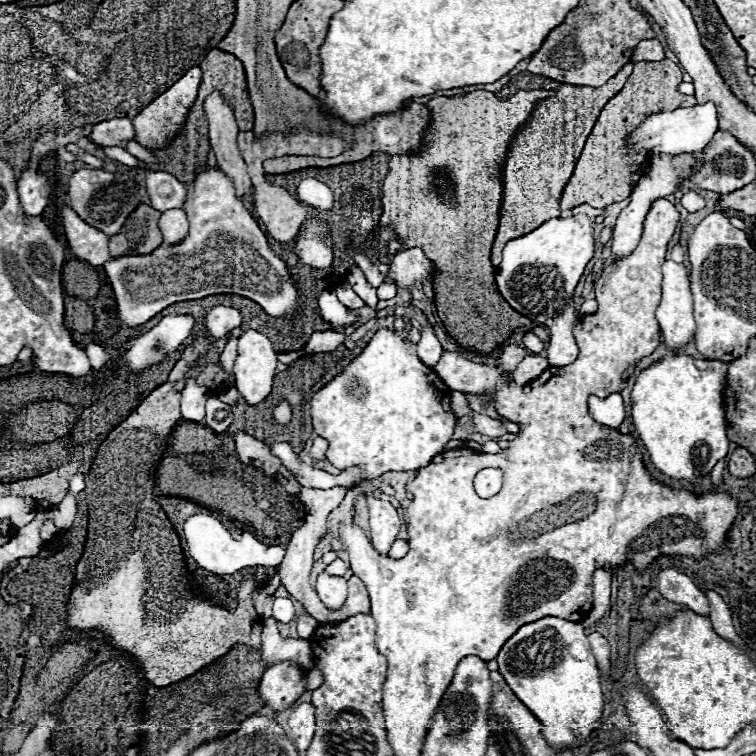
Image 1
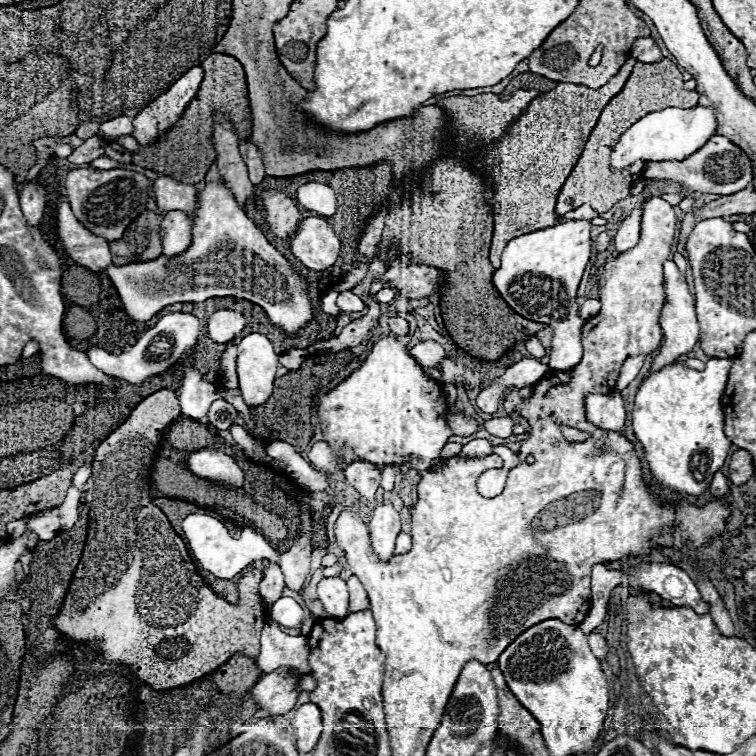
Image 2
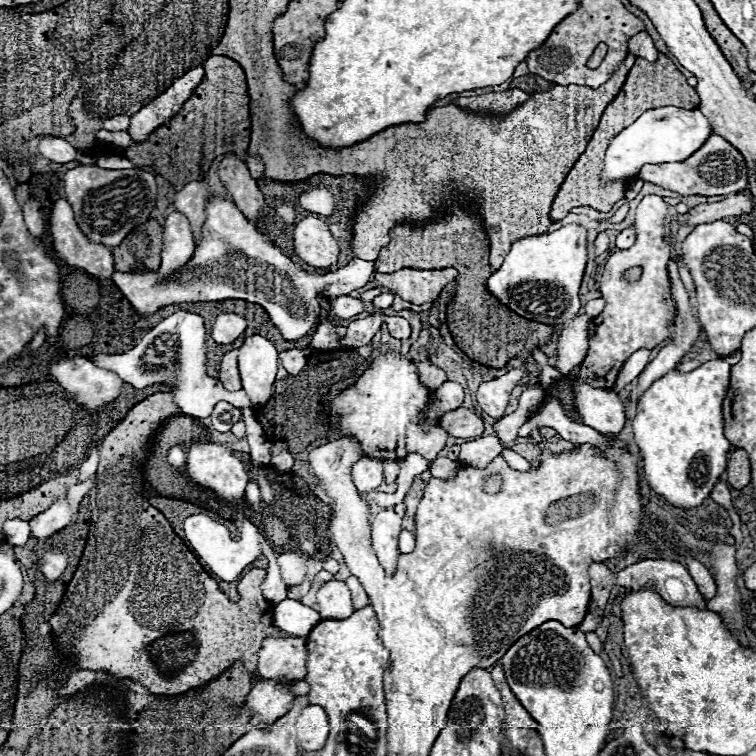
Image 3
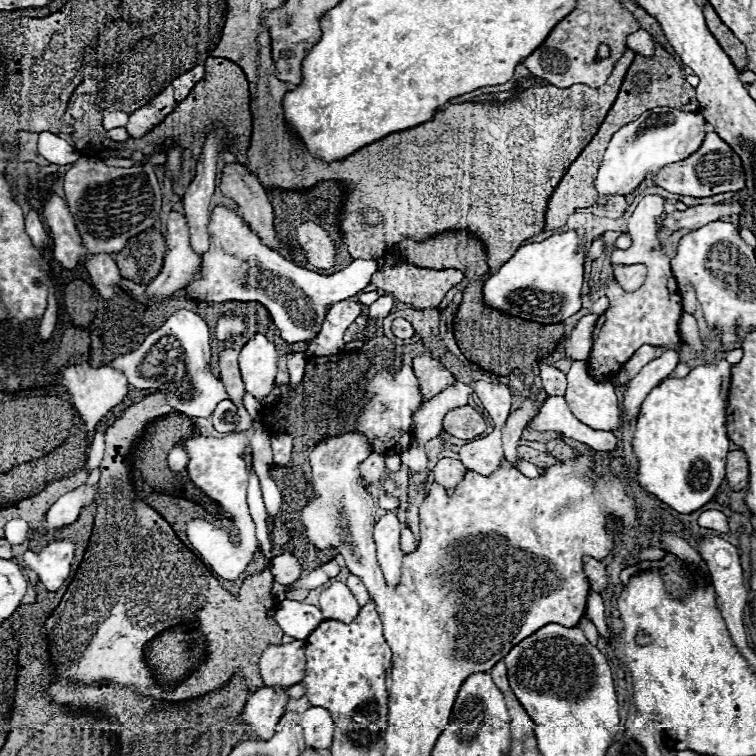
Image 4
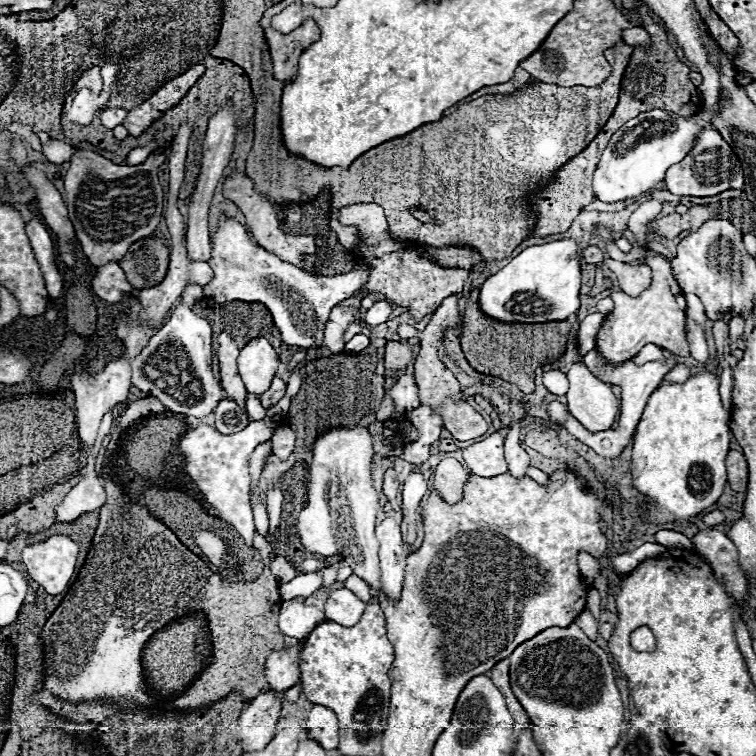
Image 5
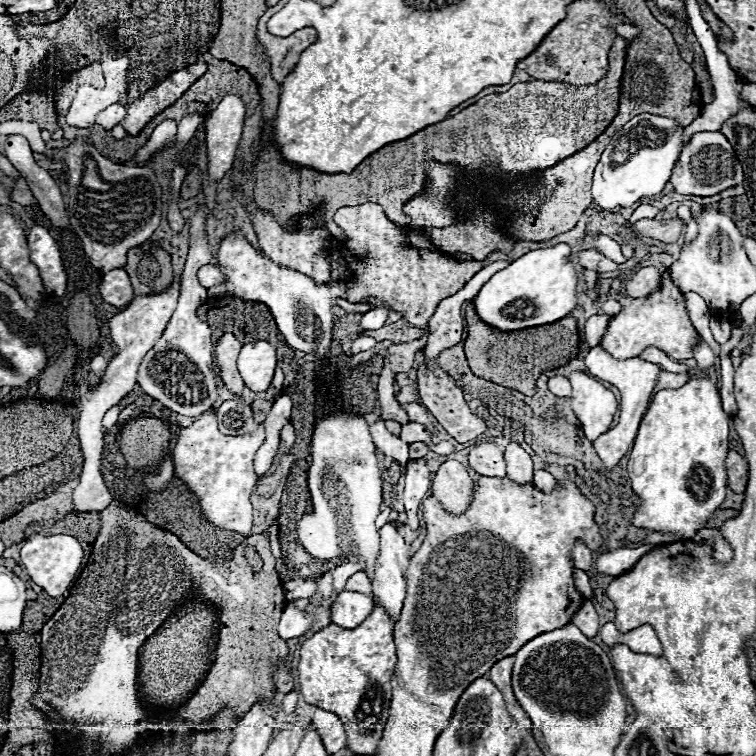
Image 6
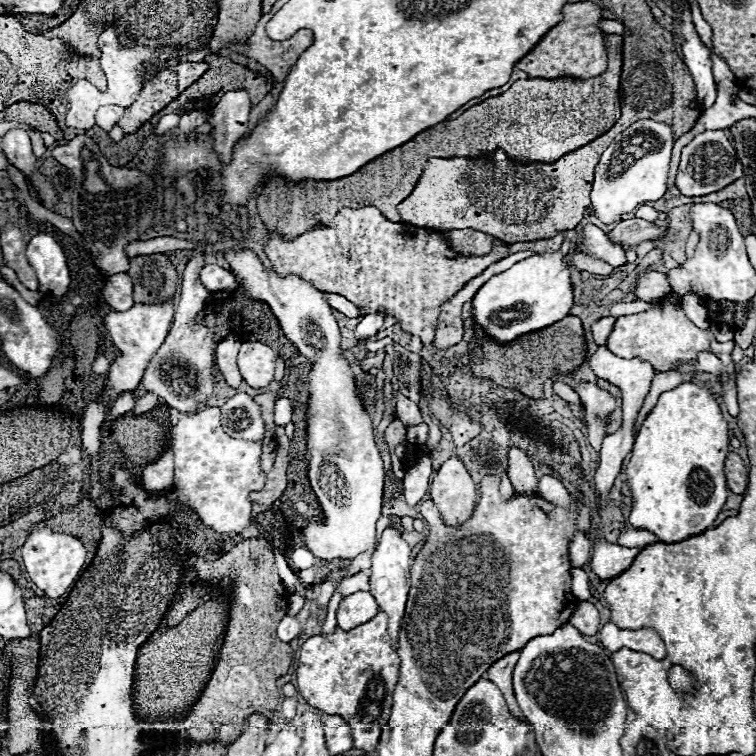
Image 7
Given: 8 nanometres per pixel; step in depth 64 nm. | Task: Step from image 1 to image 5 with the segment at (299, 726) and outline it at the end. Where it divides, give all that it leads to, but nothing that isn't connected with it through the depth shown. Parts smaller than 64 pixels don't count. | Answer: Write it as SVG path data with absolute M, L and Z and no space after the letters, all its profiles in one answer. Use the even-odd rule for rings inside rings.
M314 706L304 720L308 738L318 742L324 750L334 750L338 746L338 720L332 710L324 706Z

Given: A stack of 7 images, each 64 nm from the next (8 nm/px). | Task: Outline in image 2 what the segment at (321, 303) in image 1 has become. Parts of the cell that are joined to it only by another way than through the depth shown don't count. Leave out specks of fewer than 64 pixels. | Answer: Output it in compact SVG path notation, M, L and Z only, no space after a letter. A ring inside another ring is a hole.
M326 292L324 296L322 296L322 310L328 314L328 316L334 316L334 318L340 318L342 316L342 312L340 312L340 308L336 306L336 292Z

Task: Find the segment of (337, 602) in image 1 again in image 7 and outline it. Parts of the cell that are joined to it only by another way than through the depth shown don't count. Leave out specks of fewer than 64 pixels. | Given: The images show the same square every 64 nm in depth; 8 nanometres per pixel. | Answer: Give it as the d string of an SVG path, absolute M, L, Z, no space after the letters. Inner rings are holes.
M354 592L340 600L340 606L336 610L338 628L350 630L358 624L364 624L366 620L374 618L378 612L378 604L370 592Z

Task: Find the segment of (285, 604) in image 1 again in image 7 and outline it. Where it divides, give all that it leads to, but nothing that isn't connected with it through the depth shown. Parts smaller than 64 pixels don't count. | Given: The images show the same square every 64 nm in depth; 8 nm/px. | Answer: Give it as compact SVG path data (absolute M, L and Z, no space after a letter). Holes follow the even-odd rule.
M286 614L286 616L280 620L276 634L278 634L278 638L280 638L282 642L290 642L292 638L296 638L296 636L300 634L300 630L302 630L302 624L300 624L298 616Z

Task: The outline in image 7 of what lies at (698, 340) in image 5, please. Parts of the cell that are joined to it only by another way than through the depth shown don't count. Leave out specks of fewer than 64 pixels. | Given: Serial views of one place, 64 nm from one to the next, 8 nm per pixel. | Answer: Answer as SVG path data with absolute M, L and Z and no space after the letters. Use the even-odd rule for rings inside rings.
M700 352L698 360L696 360L696 370L700 372L710 372L716 376L722 376L724 372L724 364L712 354L712 352Z

